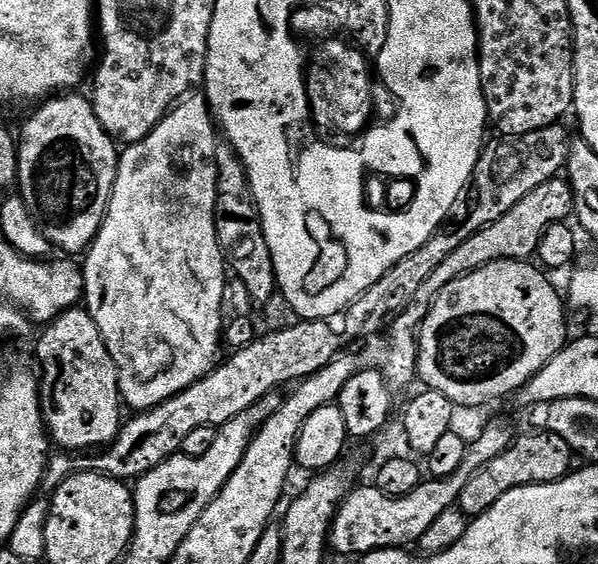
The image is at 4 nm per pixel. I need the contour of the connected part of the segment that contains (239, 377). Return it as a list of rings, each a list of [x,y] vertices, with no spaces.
[[[559,123],[519,137],[498,139],[502,141],[487,140],[470,177],[470,184],[458,197],[457,203],[450,208],[442,226],[430,236],[428,243],[412,251],[412,255],[400,259],[400,263],[392,266],[367,293],[360,294],[348,308],[319,321],[302,319],[296,327],[266,331],[256,336],[254,341],[243,349],[233,350],[227,361],[225,358],[215,365],[207,377],[192,383],[192,387],[180,391],[175,397],[156,407],[135,412],[134,418],[131,421],[129,418],[119,429],[113,443],[101,451],[93,455],[55,452],[47,460],[41,484],[47,486],[47,490],[53,491],[75,471],[93,471],[102,473],[105,477],[115,477],[123,483],[133,482],[152,471],[152,467],[181,454],[185,437],[191,431],[196,431],[196,427],[217,427],[228,423],[236,415],[258,404],[263,397],[278,391],[274,389],[280,388],[281,385],[289,386],[318,373],[343,351],[349,350],[346,348],[357,337],[368,337],[380,329],[385,330],[388,322],[397,317],[400,311],[404,311],[408,303],[412,303],[412,295],[416,295],[417,289],[424,284],[424,279],[428,279],[432,270],[447,255],[452,255],[452,251],[456,251],[456,247],[460,247],[464,239],[476,235],[476,231],[500,219],[500,215],[516,207],[516,203],[520,203],[520,199],[524,199],[528,191],[536,191],[540,183],[550,181],[565,170],[572,134],[564,126],[565,124]]]

